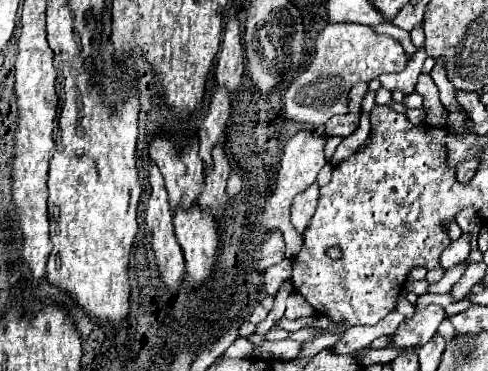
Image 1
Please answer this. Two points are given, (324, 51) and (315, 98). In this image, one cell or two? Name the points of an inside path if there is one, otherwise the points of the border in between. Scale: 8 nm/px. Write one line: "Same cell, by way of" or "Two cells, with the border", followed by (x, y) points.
Same cell, by way of (323, 75)

